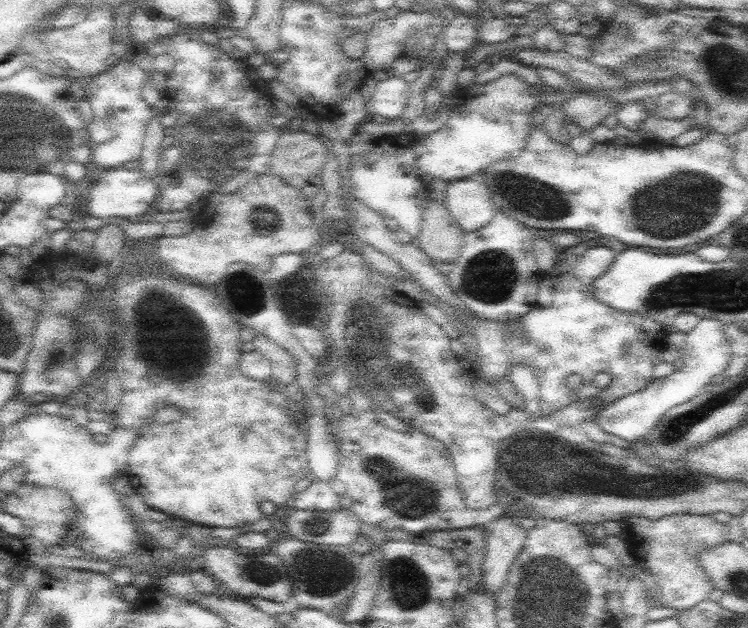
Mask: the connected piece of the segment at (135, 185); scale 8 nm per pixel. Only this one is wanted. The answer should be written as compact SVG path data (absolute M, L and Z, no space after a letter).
M122 167L108 170L106 175L100 175L95 182L90 182L87 188L90 216L106 219L114 216L126 219L140 216L151 208L153 202L158 201L160 195L157 179L152 180L138 170L126 170Z

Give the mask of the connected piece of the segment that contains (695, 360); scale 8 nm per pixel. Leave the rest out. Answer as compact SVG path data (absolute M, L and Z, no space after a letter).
M714 318L700 319L696 326L687 332L681 356L683 365L672 374L661 379L653 378L644 389L611 402L600 414L596 414L596 423L601 429L628 442L640 440L671 408L692 400L700 391L711 387L712 379L730 365L732 357L732 346L726 338L724 323Z

